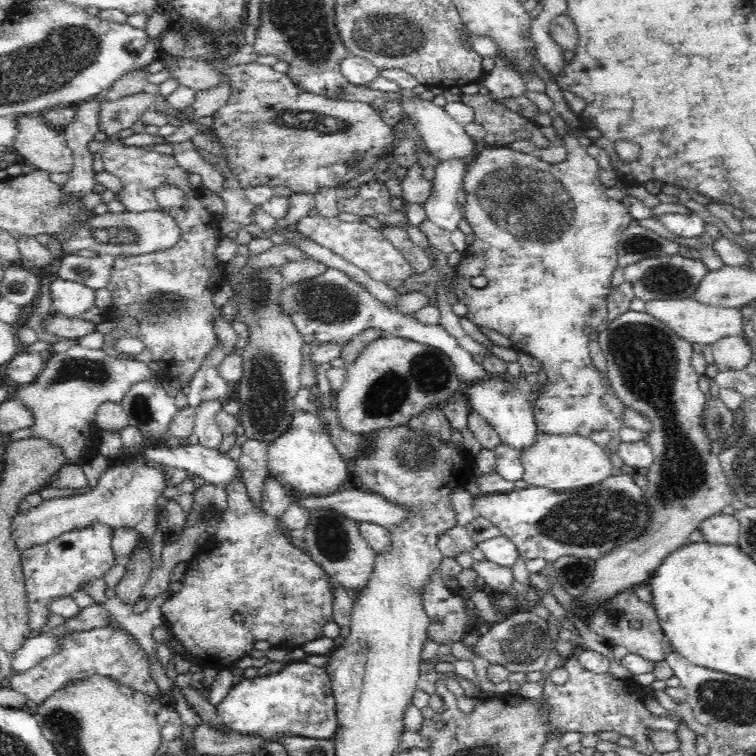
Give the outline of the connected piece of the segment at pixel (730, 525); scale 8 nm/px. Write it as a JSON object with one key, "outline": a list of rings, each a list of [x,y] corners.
{"outline":[[[716,513],[699,524],[704,542],[709,545],[736,545],[740,536],[740,523],[734,515]]]}

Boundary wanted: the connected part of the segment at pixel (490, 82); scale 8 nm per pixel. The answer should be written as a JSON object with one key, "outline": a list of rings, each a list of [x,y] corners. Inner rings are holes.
{"outline":[[[498,53],[492,56],[492,67],[483,82],[483,86],[491,93],[490,98],[504,105],[506,98],[521,96],[527,92],[522,75],[517,72],[516,65],[510,65]]]}

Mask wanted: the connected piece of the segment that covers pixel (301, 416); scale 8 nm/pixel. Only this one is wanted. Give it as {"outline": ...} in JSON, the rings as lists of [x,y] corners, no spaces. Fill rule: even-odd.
{"outline":[[[297,410],[290,430],[268,444],[269,474],[290,491],[309,496],[328,496],[339,493],[350,481],[350,464],[346,463],[316,415]]]}

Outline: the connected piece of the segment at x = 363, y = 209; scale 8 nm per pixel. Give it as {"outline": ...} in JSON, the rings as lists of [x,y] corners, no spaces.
{"outline":[[[370,180],[358,186],[356,196],[341,196],[337,200],[337,206],[340,213],[350,213],[359,217],[370,216],[377,218],[382,225],[406,228],[409,222],[407,214],[394,206],[390,196],[385,184]]]}

